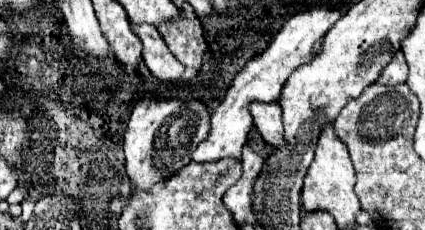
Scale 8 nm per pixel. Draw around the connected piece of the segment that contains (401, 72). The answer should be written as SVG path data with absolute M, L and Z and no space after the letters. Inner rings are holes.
M398 50L394 54L394 58L388 62L388 66L382 70L378 82L384 84L384 86L396 86L396 84L406 82L406 76L408 76L408 66L406 66L402 52Z

